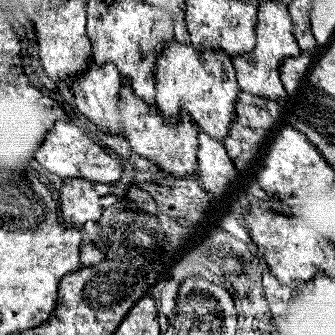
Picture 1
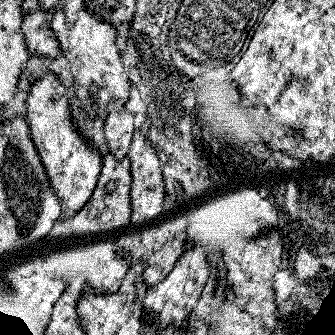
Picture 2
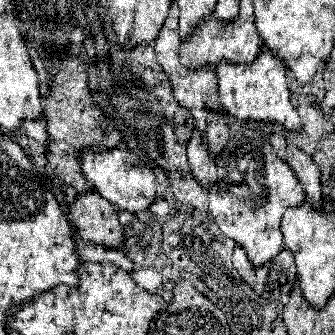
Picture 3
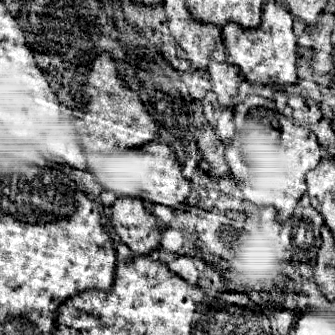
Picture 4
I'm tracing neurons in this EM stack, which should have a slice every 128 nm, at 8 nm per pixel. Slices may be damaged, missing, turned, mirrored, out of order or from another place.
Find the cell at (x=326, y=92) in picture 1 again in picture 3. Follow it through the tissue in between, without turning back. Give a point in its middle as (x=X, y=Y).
(x=300, y=24)

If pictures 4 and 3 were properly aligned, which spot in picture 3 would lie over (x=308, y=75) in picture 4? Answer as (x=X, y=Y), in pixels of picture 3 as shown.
(x=297, y=101)

